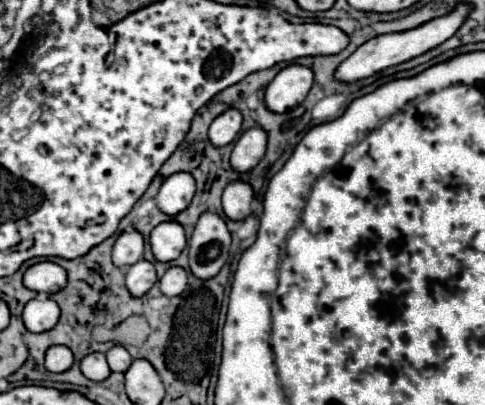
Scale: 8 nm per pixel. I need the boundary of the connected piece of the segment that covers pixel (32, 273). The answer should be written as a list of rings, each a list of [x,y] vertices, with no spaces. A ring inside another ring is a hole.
[[[38,262],[24,272],[24,286],[34,292],[56,294],[66,286],[66,270],[54,262]]]

